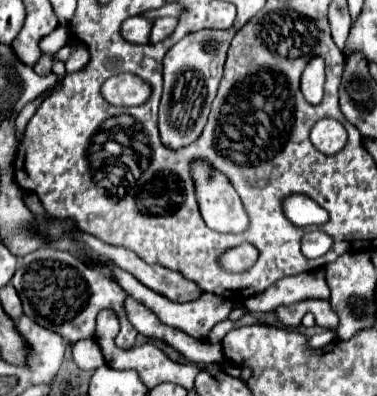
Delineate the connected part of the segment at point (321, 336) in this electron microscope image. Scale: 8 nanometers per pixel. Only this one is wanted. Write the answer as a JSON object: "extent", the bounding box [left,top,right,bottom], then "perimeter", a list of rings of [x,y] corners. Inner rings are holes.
{"extent":[309,331,337,348],"perimeter":[[[324,331],[316,334],[310,338],[309,345],[311,348],[322,348],[326,344],[330,344],[333,340],[336,340],[337,332]]]}

